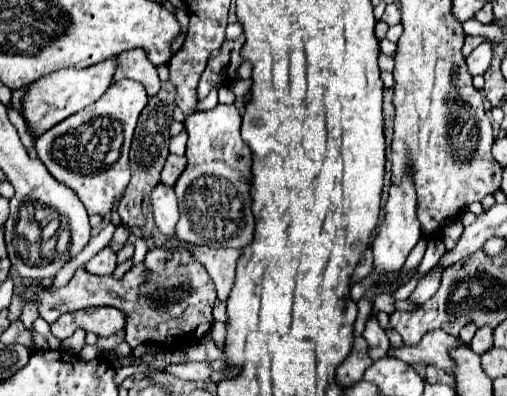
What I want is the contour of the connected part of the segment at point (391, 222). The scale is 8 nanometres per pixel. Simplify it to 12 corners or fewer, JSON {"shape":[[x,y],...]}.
{"shape":[[412,182],[392,184],[372,242],[374,270],[352,286],[358,302],[396,274],[420,240]]}

